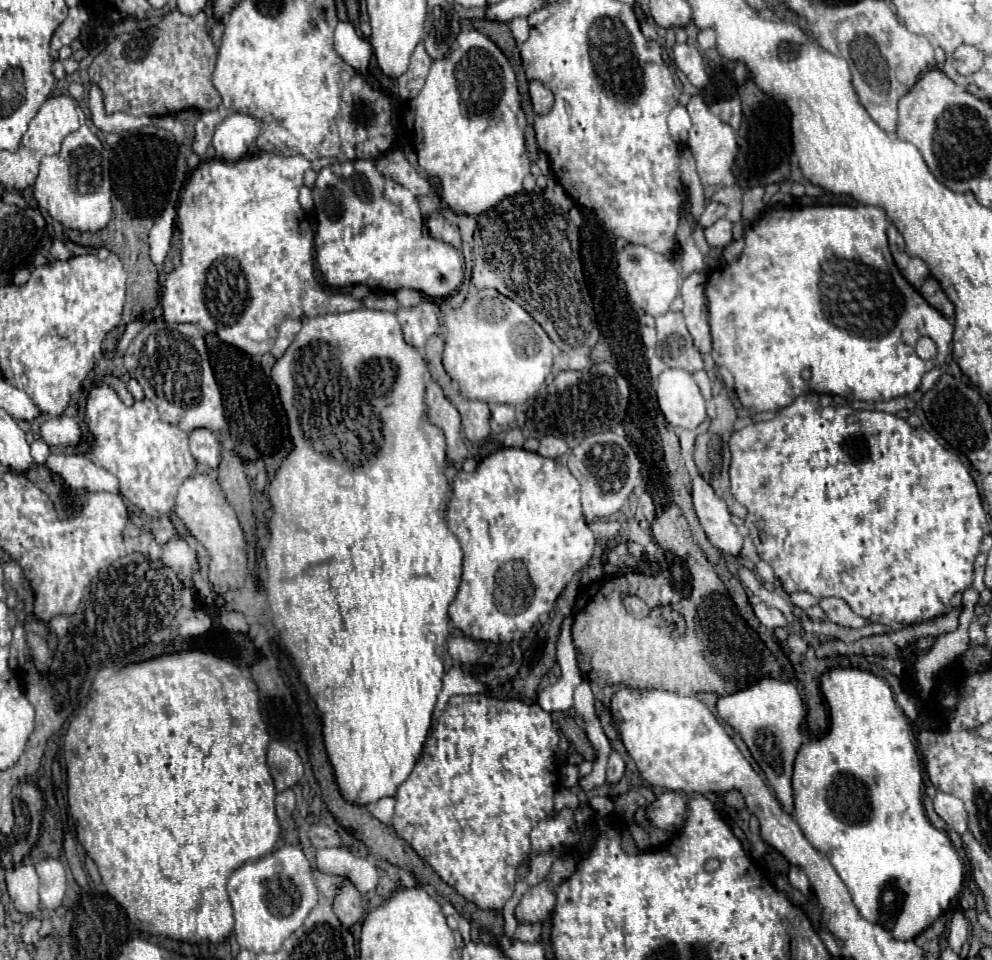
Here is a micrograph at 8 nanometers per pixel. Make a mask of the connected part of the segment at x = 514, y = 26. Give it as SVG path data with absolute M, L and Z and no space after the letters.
M514 18L510 22L510 30L512 30L512 36L518 44L528 40L528 20L526 18Z

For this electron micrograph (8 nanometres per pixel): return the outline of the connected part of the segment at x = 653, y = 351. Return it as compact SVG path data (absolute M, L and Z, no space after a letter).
M656 341L654 348L650 348L650 350L648 350L646 346L644 346L644 348L651 388L655 397L658 398L657 404L658 407L660 406L659 408L662 410L664 418L666 418L672 426L676 426L676 428L688 428L688 430L698 428L698 426L706 420L706 402L704 402L704 398L702 398L700 388L696 386L694 378L692 378L688 372L684 372L684 370L668 366L668 364L660 358L660 354L658 354L658 341Z

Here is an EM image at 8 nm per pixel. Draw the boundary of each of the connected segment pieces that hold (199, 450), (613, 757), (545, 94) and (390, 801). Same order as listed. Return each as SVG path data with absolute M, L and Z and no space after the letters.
M194 430L190 434L190 452L200 464L206 464L208 468L218 468L222 460L220 440L210 430Z
M612 752L608 760L608 782L618 782L622 776L624 776L624 758L618 752Z
M530 82L530 98L536 114L548 114L554 104L552 92L544 88L540 82Z
M396 796L392 797L386 797L378 800L378 802L374 804L368 804L366 805L368 807L368 810L376 820L379 821L379 819L391 819L390 824L385 825L386 828L390 826L392 828L392 834L398 838L398 842L402 840L398 834L396 834L396 830L394 830L394 826L392 826L392 820L394 820L394 812L396 812Z

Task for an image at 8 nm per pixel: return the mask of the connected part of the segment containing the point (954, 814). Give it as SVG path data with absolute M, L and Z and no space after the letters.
M938 792L936 798L934 798L934 810L936 810L936 814L938 814L952 830L956 830L958 834L964 834L964 832L968 830L964 804L962 804L962 800L958 800L956 796L946 794L946 792Z

